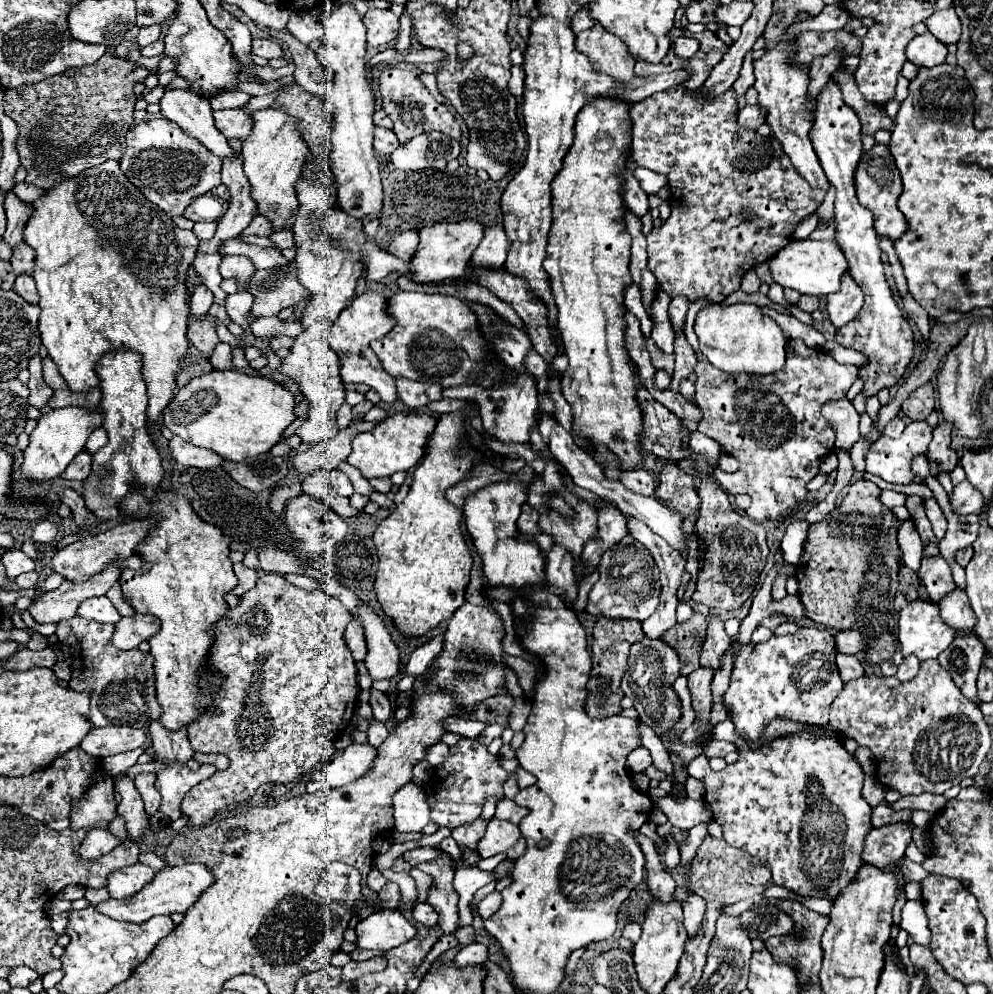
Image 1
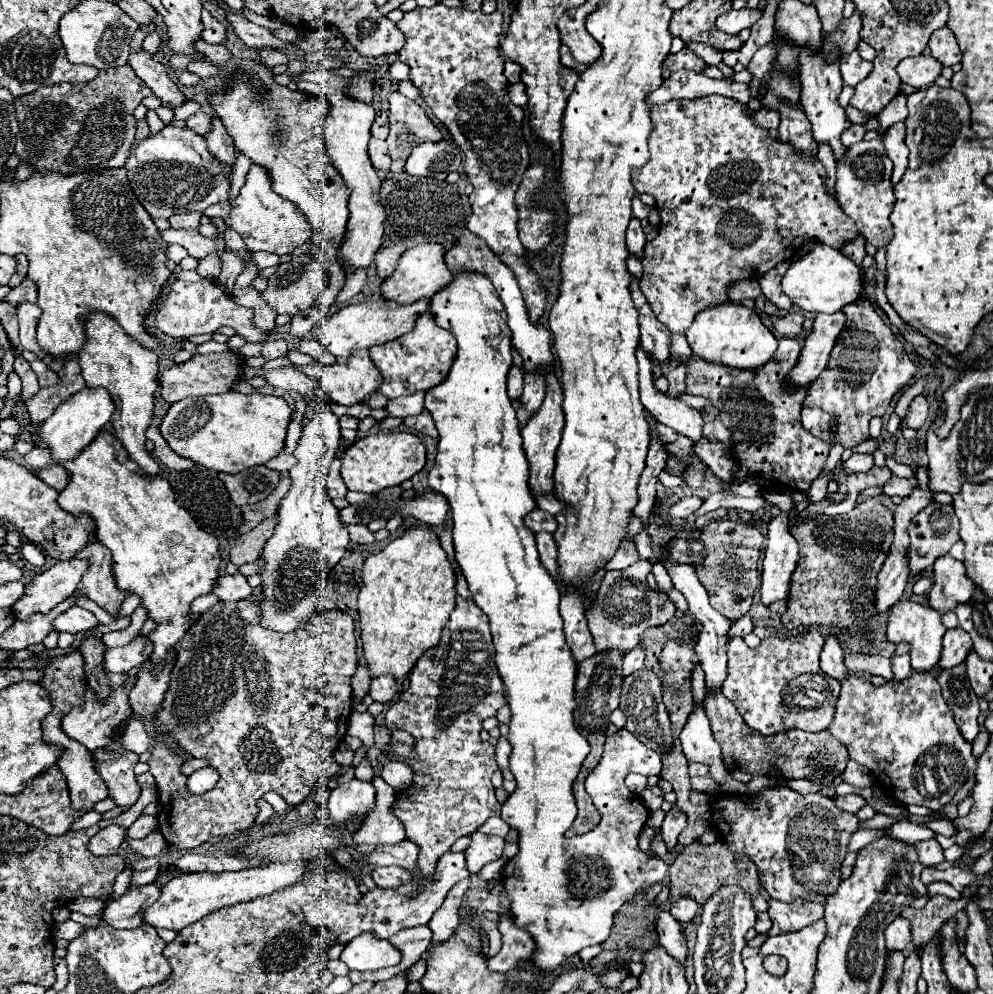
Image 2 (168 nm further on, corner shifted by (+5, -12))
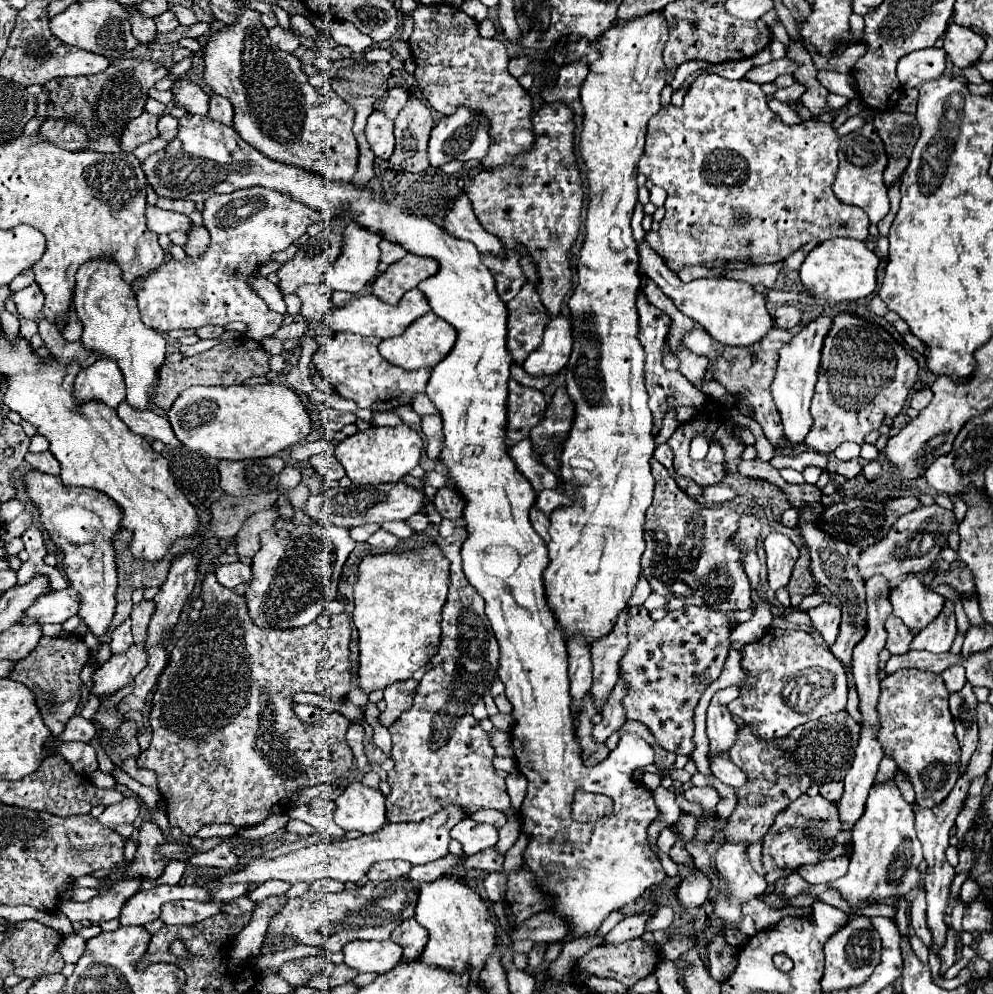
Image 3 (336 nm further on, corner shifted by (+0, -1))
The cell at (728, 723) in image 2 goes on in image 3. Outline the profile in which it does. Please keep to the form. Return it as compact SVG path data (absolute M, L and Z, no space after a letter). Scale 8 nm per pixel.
M848 711L826 715L818 721L808 721L806 725L796 727L788 737L774 741L762 741L754 737L748 727L738 731L738 743L730 749L730 759L748 775L748 781L738 789L740 801L726 821L722 837L726 841L762 841L774 823L776 813L786 809L786 805L806 793L812 785L842 781L842 777L846 777L854 761L858 737L860 723L852 719Z

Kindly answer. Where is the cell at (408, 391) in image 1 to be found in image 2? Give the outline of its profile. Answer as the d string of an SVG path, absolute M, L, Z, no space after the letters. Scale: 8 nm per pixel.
M421 412L417 416L409 416L403 420L403 424L411 430L415 430L417 434L427 434L431 438L437 438L437 428L433 424L433 418L429 416L429 412Z

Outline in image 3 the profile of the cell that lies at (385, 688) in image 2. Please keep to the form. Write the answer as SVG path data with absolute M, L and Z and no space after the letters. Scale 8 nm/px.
M408 679L408 681L398 681L394 685L388 685L384 691L384 701L388 703L386 711L380 713L378 723L386 729L390 729L390 725L394 725L394 721L398 721L398 717L410 709L410 705L414 703L414 693L416 693L418 681Z

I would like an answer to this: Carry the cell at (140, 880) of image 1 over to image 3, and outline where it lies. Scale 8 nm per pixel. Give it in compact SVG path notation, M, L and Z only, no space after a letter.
M164 885L164 887L154 887L150 891L136 893L130 897L120 915L122 925L146 925L154 919L160 917L160 909L168 901L176 899L194 899L194 901L208 901L210 891L194 885Z

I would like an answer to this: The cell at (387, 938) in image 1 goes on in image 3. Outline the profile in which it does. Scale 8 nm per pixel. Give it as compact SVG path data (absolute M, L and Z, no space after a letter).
M352 941L342 949L344 963L358 973L386 973L402 959L402 947L386 941Z

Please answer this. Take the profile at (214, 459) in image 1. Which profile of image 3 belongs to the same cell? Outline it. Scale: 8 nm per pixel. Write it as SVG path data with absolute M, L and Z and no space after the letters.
M126 401L120 403L116 413L134 433L138 433L142 437L158 439L158 441L162 441L166 445L172 445L172 447L180 445L180 441L174 437L170 421L166 417L160 417L152 411L138 411L138 409L130 407Z

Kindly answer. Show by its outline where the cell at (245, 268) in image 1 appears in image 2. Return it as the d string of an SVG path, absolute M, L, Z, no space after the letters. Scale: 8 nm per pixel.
M207 256L207 258L199 260L197 272L203 278L207 278L207 280L217 280L219 274L221 274L221 260L219 260L219 256Z

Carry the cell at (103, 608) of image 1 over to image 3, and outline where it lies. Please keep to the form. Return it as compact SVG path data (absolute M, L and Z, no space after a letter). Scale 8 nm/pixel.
M68 587L62 591L52 591L48 595L42 595L26 609L22 619L18 623L22 625L46 625L46 623L64 623L68 617L76 615L80 607L78 593Z

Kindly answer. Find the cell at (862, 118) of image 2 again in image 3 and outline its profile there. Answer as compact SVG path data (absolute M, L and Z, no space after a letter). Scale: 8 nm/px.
M818 71L818 81L830 89L832 93L844 95L848 99L856 99L856 89L854 89L854 79L850 73L836 73L836 71Z

